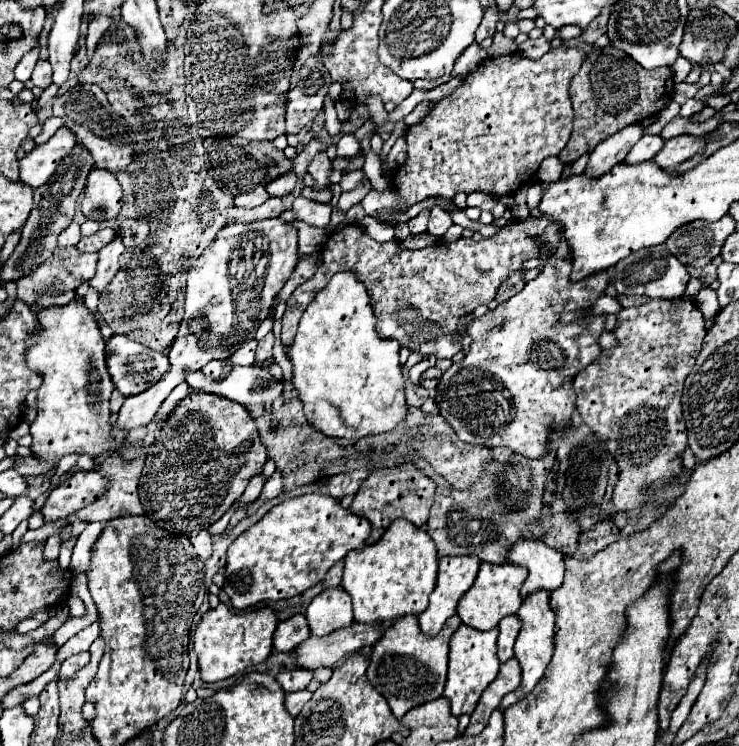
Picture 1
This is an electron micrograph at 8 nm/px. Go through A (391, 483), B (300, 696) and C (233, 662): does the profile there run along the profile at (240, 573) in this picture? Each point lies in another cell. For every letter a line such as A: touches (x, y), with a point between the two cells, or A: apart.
A: touches (366, 519)
B: apart
C: touches (242, 610)

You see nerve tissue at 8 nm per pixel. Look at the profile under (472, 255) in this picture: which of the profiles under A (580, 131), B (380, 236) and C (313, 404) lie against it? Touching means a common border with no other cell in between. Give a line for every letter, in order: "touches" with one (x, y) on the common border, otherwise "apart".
A: apart
B: touches (373, 238)
C: touches (370, 305)

